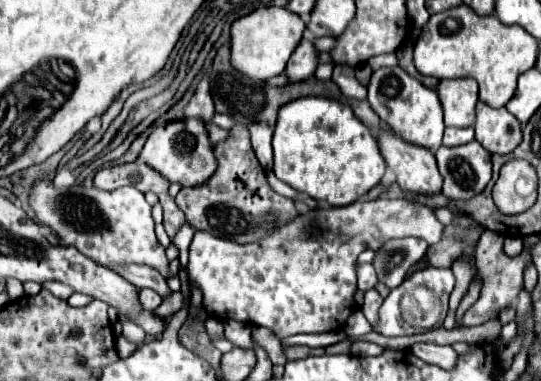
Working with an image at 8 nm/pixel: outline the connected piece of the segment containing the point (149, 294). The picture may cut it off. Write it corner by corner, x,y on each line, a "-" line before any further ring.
142,288
140,290
140,302
146,310
156,310
160,304
162,304
162,298
154,292
154,290
148,290
148,288

